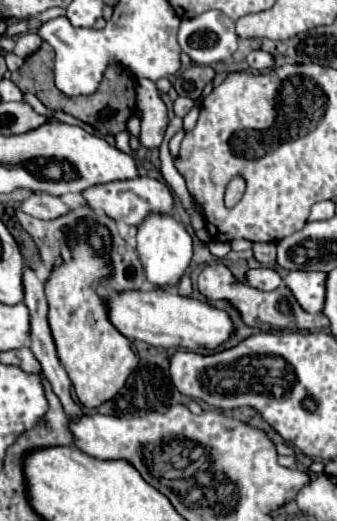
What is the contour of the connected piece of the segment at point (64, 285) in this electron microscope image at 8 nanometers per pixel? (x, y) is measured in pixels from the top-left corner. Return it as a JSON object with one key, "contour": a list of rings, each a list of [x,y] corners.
{"contour":[[[81,224],[75,236],[69,234],[71,260],[59,268],[53,268],[53,274],[45,284],[45,294],[49,302],[49,326],[57,346],[57,356],[67,370],[79,402],[85,408],[97,408],[123,388],[139,360],[133,342],[115,330],[107,318],[101,296],[91,290],[91,284],[97,284],[97,280],[109,274],[111,268],[107,258],[95,258],[95,252],[85,244],[85,232],[87,226]]]}

